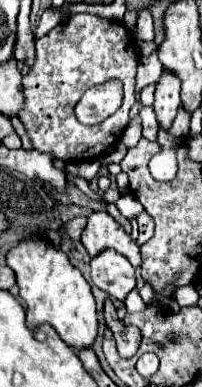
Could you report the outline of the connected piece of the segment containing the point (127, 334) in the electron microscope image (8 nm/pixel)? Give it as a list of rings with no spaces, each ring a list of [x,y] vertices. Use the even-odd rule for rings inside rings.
[[[107,298],[107,302],[105,302],[105,322],[107,322],[109,330],[113,332],[119,354],[123,358],[131,358],[139,348],[141,333],[137,327],[125,326],[117,318],[117,312],[115,312],[115,306],[113,306],[111,298]]]

